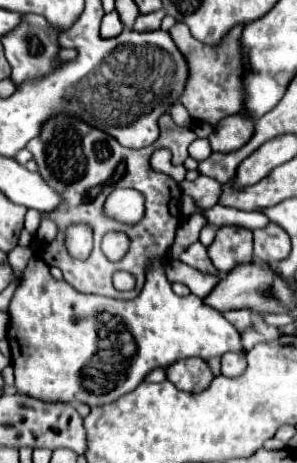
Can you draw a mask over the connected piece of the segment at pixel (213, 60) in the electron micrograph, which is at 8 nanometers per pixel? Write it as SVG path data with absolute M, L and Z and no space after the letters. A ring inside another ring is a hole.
M175 22L175 26L169 30L179 50L185 54L185 58L189 58L191 76L185 86L185 94L181 96L181 104L189 110L193 120L209 120L215 126L219 120L243 110L243 90L241 90L243 60L239 54L241 30L243 26L233 26L217 46L207 46L197 38L193 38L185 22Z

